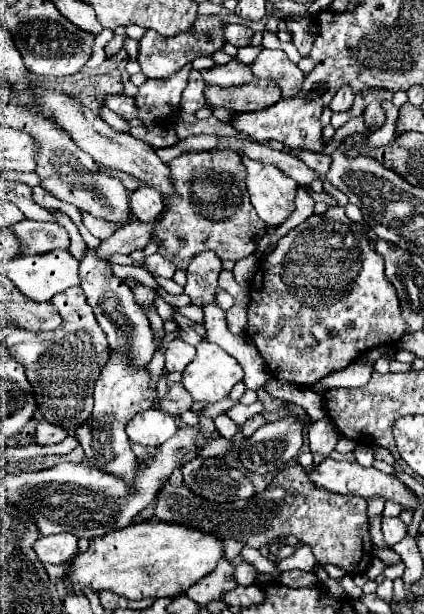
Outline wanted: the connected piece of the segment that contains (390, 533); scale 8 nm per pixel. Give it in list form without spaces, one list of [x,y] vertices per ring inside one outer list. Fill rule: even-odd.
[[[383,517],[381,527],[383,527],[385,543],[389,547],[393,547],[397,541],[401,541],[405,537],[405,533],[407,533],[407,525],[399,517]]]

